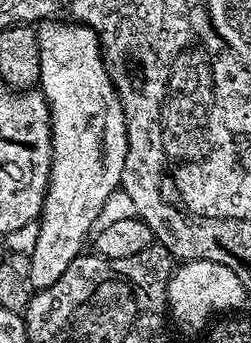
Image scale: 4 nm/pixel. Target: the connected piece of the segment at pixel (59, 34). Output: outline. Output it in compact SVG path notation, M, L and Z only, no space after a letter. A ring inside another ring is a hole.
M44 22L38 28L41 46L38 88L43 92L48 103L48 112L52 115L52 169L44 193L44 209L41 210L38 221L38 238L30 253L30 274L27 282L36 290L54 286L54 282L58 282L58 278L66 274L66 266L70 266L70 262L74 262L74 258L85 251L84 239L87 238L88 231L89 236L93 231L92 223L101 219L106 198L110 198L110 194L120 188L128 149L128 120L124 116L126 108L122 103L122 96L120 100L119 94L112 89L108 68L100 57L102 45L99 36L86 24L54 23Z

